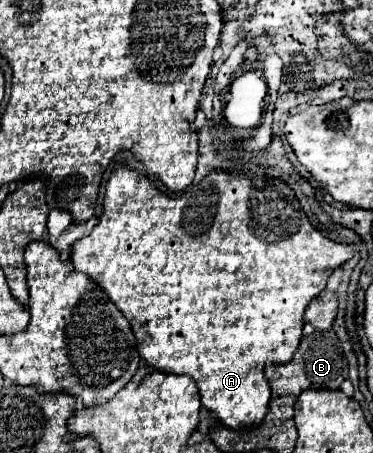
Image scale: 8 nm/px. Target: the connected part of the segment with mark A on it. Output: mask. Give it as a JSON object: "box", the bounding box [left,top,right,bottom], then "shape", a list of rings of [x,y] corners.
{"box":[70,166,354,430],"shape":[[[118,166],[106,184],[102,216],[100,216],[98,224],[94,226],[94,230],[72,246],[70,262],[74,264],[76,272],[88,274],[102,288],[102,292],[106,292],[106,296],[116,304],[116,308],[126,316],[126,320],[132,324],[132,332],[136,336],[140,356],[146,360],[146,364],[160,372],[192,376],[200,390],[202,406],[206,410],[214,412],[224,426],[236,430],[242,426],[258,426],[264,420],[264,416],[268,412],[268,400],[270,400],[270,386],[268,386],[268,380],[264,378],[266,364],[272,364],[272,362],[284,364],[292,358],[292,354],[296,352],[300,338],[302,338],[304,308],[308,306],[310,300],[314,300],[320,294],[320,290],[324,290],[328,276],[336,268],[340,268],[346,260],[350,260],[352,256],[354,256],[354,252],[346,244],[338,244],[338,242],[324,238],[308,222],[306,214],[302,212],[298,200],[292,194],[292,190],[282,180],[212,172],[208,178],[186,188],[180,194],[166,194],[166,192],[154,188],[150,184],[148,176],[132,172],[126,166]]]}

